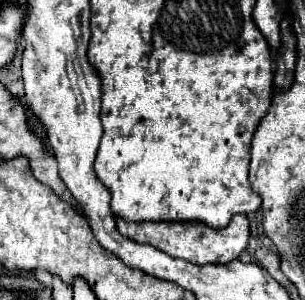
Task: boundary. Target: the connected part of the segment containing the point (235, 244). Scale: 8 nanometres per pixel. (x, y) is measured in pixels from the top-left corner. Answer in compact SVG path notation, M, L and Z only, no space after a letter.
M233 216L225 228L211 228L203 222L121 222L117 220L117 230L141 244L151 244L173 258L183 258L193 264L209 264L209 262L231 262L241 256L249 242L249 220L247 216Z

